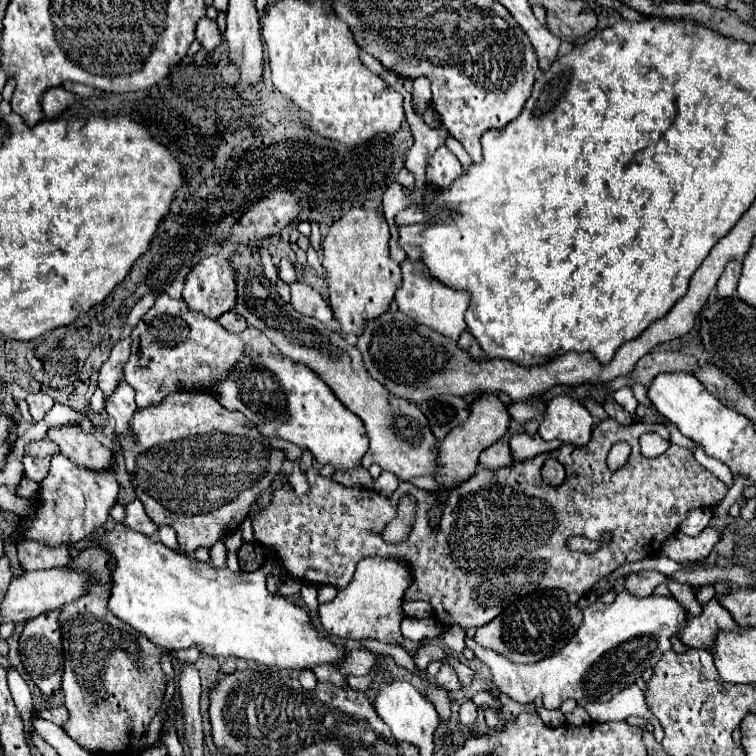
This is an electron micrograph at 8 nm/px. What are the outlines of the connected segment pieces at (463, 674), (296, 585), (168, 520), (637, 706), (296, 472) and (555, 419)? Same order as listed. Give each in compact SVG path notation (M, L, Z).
M448 659L448 663L456 669L456 673L458 673L458 677L460 677L462 687L468 687L468 685L472 683L472 679L474 679L474 671L472 671L468 665L460 663L458 659Z
M287 578L282 582L278 591L286 597L300 595L302 584L301 581Z
M172 393L168 397L164 397L164 401L160 401L158 405L150 405L146 409L138 409L134 413L134 417L130 419L130 429L132 429L132 437L122 437L122 435L116 435L116 441L120 443L120 449L122 449L122 455L124 455L124 463L126 463L126 471L128 475L132 477L132 483L134 483L134 489L136 489L136 495L138 499L144 503L144 509L146 509L146 515L152 519L154 525L170 525L176 529L178 533L178 545L180 545L180 553L184 555L190 555L194 553L198 547L212 547L218 539L222 539L226 533L230 531L236 531L242 521L248 517L248 511L254 503L254 499L258 497L258 493L266 491L272 481L280 475L282 471L282 463L284 463L284 453L274 449L270 445L270 441L260 435L260 431L252 425L248 425L248 419L238 413L238 411L228 411L226 407L222 407L218 403L216 397L208 395L208 393Z
M634 683L630 687L626 687L624 691L620 691L612 701L608 703L590 703L590 701L580 701L580 707L584 707L588 711L588 715L592 717L592 721L624 721L630 716L638 716L647 719L654 727L653 735L657 741L662 741L664 731L658 719L650 713L646 701L644 701L644 693L642 689Z
M294 461L294 463L292 463L292 471L290 471L290 475L288 475L288 481L290 481L290 485L294 487L296 495L306 495L306 493L308 493L308 489L310 489L308 479L306 479L306 475L300 471L298 461Z
M556 395L546 407L538 433L546 441L558 439L570 445L586 445L592 437L592 427L594 417L580 401L568 395Z

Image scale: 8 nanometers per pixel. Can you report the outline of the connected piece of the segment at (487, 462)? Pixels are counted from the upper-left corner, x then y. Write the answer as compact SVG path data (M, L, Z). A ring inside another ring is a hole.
M494 443L492 447L488 447L482 455L480 455L480 465L496 471L496 469L502 469L502 467L510 467L514 465L514 455L512 455L512 449L508 443Z

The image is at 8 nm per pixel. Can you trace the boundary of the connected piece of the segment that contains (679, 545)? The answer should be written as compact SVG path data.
M708 527L696 537L676 531L662 547L662 553L672 561L702 561L718 543L718 531Z

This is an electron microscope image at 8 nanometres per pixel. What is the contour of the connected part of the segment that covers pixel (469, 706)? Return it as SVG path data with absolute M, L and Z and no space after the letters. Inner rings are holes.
M472 701L462 703L462 705L460 705L460 711L458 711L458 715L460 715L460 723L470 727L470 725L476 721L476 711L478 711L478 707L476 707Z

